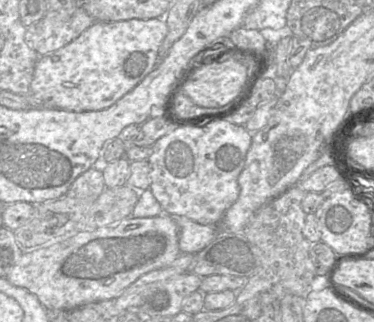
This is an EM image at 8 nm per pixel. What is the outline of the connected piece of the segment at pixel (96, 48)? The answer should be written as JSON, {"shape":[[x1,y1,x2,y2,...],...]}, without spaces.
{"shape":[[165,17,148,20,96,22,68,45,40,56,34,70,30,93,44,102,44,108,73,112,99,111,112,106,141,82,158,64,159,49,168,34]]}

